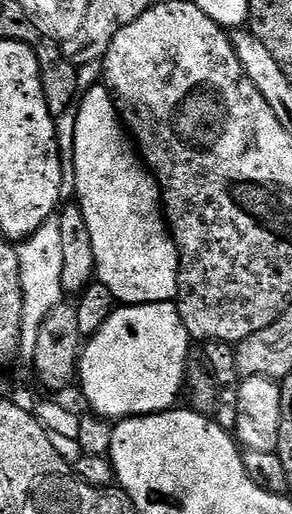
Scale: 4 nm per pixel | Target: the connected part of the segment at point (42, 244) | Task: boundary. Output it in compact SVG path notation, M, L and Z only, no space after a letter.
M53 214L34 235L19 245L20 265L22 266L22 294L24 309L22 310L22 334L20 347L25 357L34 354L34 342L38 342L38 330L42 322L46 322L46 314L52 305L65 299L62 286L62 241L58 227L59 215Z

